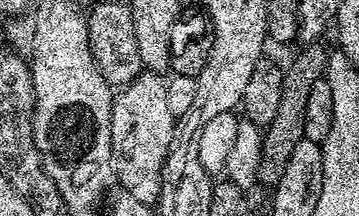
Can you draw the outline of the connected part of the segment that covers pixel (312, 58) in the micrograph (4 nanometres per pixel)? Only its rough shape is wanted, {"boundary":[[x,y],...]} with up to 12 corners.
{"boundary":[[310,42],[282,73],[280,107],[265,125],[259,181],[280,182],[304,134],[327,49]]}

